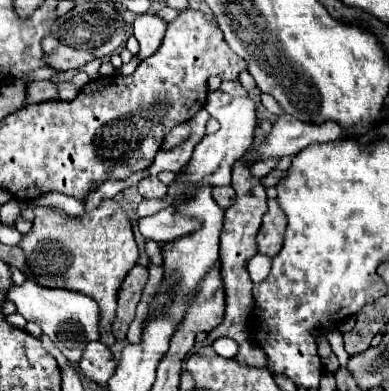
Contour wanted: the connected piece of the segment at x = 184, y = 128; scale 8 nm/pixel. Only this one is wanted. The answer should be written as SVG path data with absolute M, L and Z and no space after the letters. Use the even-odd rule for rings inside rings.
M182 122L182 124L174 126L174 128L170 130L170 134L164 138L162 150L172 150L172 148L184 144L186 138L190 136L190 130L192 130L192 128L190 128L190 122Z

